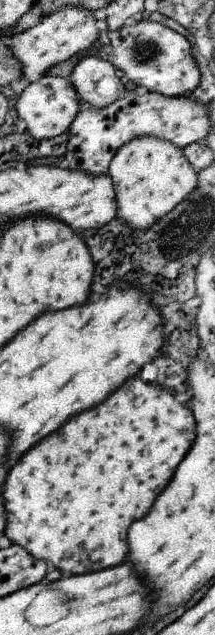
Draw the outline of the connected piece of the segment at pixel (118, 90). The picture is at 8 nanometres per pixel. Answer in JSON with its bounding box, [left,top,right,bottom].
[68,58,126,110]

